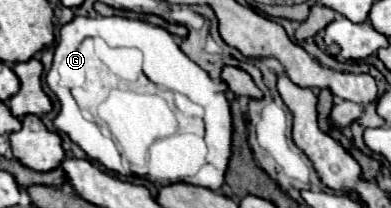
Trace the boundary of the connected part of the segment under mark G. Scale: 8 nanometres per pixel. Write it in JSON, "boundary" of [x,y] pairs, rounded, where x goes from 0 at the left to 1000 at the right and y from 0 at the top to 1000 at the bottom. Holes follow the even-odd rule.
{"boundary":[[[192,77],[156,135],[156,173],[141,221],[133,322],[115,375],[125,423],[156,471],[156,538],[136,596],[151,635],[166,635],[233,769],[299,827],[299,769],[309,750],[315,846],[371,846],[371,721],[381,721],[396,673],[427,663],[437,635],[494,654],[499,673],[522,673],[524,649],[535,721],[524,760],[529,779],[499,846],[478,856],[478,875],[535,913],[560,913],[570,894],[591,750],[596,625],[586,481],[575,471],[581,404],[540,385],[519,327],[458,240],[442,173],[422,135],[309,77]],[[458,452],[483,462],[524,519],[524,596],[522,524],[476,466],[460,476]]]}

